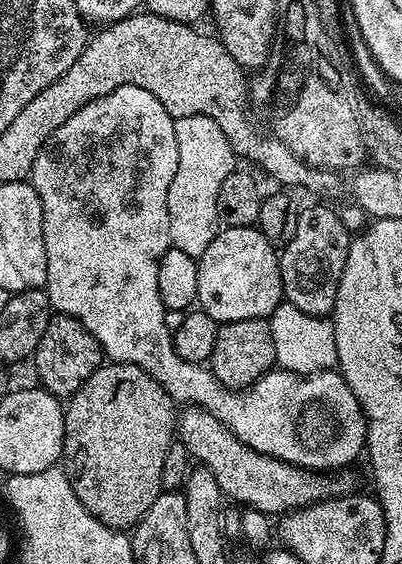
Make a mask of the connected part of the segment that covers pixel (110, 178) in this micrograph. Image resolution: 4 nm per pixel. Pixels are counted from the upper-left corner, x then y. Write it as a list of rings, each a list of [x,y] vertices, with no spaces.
[[[136,85],[117,87],[109,95],[85,103],[76,113],[69,115],[69,119],[65,119],[65,123],[61,123],[61,127],[57,127],[57,131],[53,131],[53,135],[49,135],[49,139],[45,139],[41,151],[37,151],[37,159],[33,159],[29,184],[37,191],[43,208],[45,259],[47,260],[47,284],[45,288],[47,297],[51,300],[52,310],[55,313],[64,313],[67,317],[77,319],[81,323],[81,327],[85,327],[85,331],[89,331],[89,335],[93,335],[93,339],[97,339],[97,343],[103,349],[104,358],[108,362],[135,364],[156,380],[168,393],[172,401],[175,403],[184,401],[182,403],[184,406],[195,406],[211,412],[241,443],[247,444],[253,451],[276,457],[277,460],[295,465],[298,468],[324,471],[346,470],[345,467],[350,461],[355,461],[358,457],[361,457],[367,444],[367,435],[359,404],[349,391],[343,376],[335,369],[323,369],[319,373],[304,375],[291,373],[287,369],[276,367],[261,379],[254,381],[249,387],[227,389],[214,377],[206,364],[189,363],[185,359],[181,359],[181,355],[177,355],[173,334],[169,331],[169,327],[165,327],[167,310],[161,303],[161,291],[157,291],[157,267],[161,263],[165,251],[171,248],[167,196],[169,195],[169,183],[173,183],[173,175],[177,175],[175,118],[169,115],[169,111],[165,111],[165,107],[161,107],[161,103],[157,103],[157,99],[153,99],[153,95],[149,95],[149,91],[145,91],[145,87],[137,87]]]

